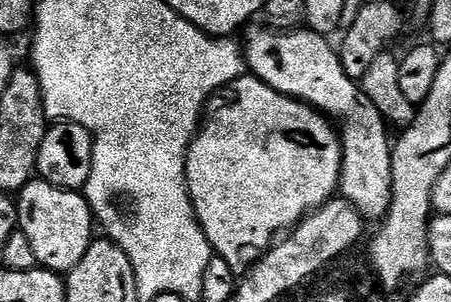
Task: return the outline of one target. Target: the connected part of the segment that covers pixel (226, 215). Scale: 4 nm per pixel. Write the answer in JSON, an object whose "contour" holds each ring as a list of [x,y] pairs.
{"contour":[[[234,76],[230,85],[213,94],[207,105],[207,116],[189,144],[189,153],[185,156],[185,186],[189,188],[189,198],[193,204],[197,221],[201,224],[201,230],[207,235],[214,254],[223,258],[234,271],[252,269],[269,252],[279,235],[292,230],[302,217],[330,200],[338,192],[341,183],[341,139],[338,130],[331,124],[330,118],[326,117],[321,110],[308,105],[306,101],[298,101],[296,97],[289,97],[285,93],[275,91],[270,85],[264,85],[255,76],[241,76]]]}

